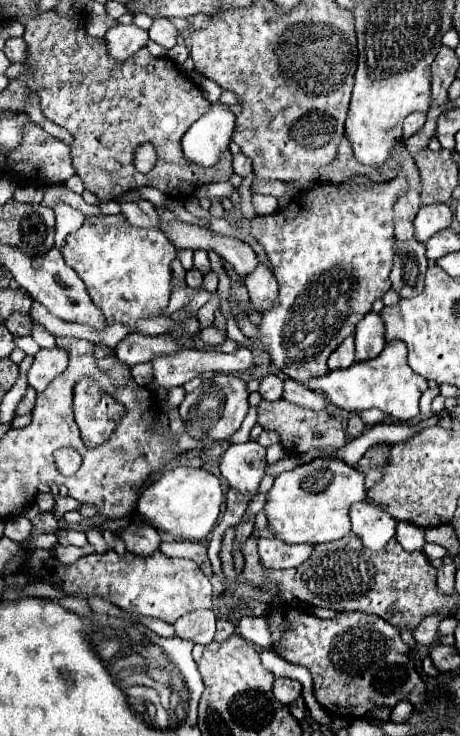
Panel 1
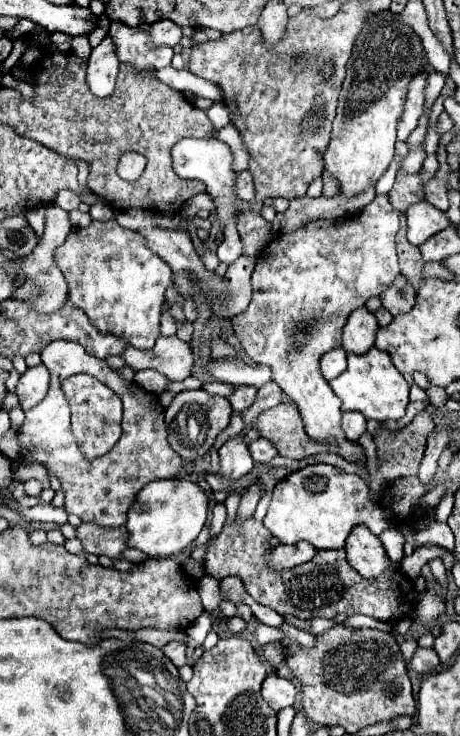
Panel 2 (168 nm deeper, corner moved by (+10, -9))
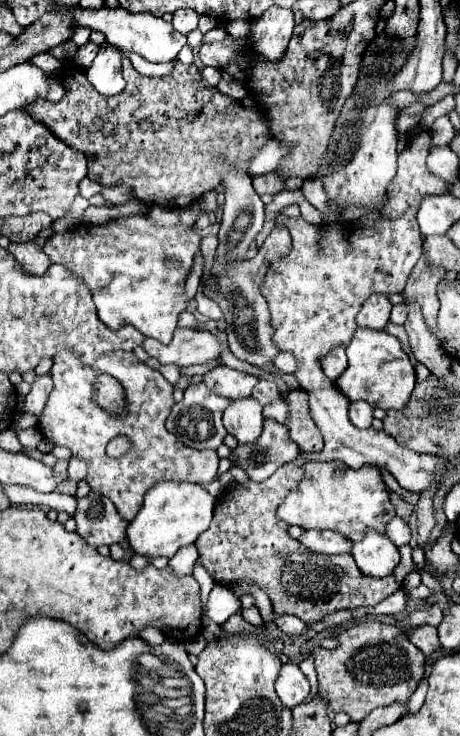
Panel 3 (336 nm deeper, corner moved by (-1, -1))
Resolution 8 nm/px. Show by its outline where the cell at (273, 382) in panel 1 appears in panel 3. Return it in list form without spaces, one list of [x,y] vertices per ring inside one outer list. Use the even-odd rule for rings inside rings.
[[[221,365],[221,367],[215,367],[211,373],[207,373],[203,381],[207,383],[207,387],[211,387],[211,391],[215,391],[221,397],[245,399],[251,395],[259,379]]]

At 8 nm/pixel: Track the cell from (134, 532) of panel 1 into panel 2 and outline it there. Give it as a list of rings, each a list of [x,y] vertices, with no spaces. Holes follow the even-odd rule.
[[[80,523],[76,529],[76,537],[82,541],[86,553],[106,555],[118,559],[126,549],[126,527],[100,527],[94,523]]]

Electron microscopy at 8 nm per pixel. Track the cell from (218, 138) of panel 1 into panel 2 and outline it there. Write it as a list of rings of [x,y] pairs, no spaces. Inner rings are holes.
[[[186,137],[182,141],[178,141],[172,149],[172,159],[174,159],[174,171],[180,177],[194,177],[198,181],[202,181],[208,187],[208,195],[216,207],[216,217],[220,221],[222,227],[226,227],[230,217],[238,217],[240,209],[236,205],[238,197],[234,191],[234,169],[232,169],[232,153],[228,149],[226,143],[218,141],[218,139],[194,139],[194,137]]]

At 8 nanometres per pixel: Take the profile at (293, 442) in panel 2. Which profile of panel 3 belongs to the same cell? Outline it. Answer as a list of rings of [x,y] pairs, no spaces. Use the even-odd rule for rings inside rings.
[[[293,389],[285,395],[285,403],[289,405],[289,417],[285,421],[285,427],[289,429],[291,439],[305,453],[321,451],[323,449],[323,437],[309,415],[307,393],[303,389]]]

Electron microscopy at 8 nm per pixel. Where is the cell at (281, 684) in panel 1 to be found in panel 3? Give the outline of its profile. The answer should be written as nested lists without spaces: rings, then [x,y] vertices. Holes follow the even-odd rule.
[[[287,663],[281,667],[275,689],[285,707],[295,707],[309,697],[309,681],[295,663]]]

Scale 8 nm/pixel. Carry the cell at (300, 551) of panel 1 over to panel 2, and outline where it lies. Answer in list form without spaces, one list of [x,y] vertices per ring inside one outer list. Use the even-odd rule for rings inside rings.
[[[296,543],[296,545],[278,545],[272,549],[272,553],[268,555],[268,563],[270,567],[274,567],[276,571],[282,569],[292,569],[296,565],[302,565],[306,561],[310,561],[316,555],[316,547],[312,547],[310,543]]]

